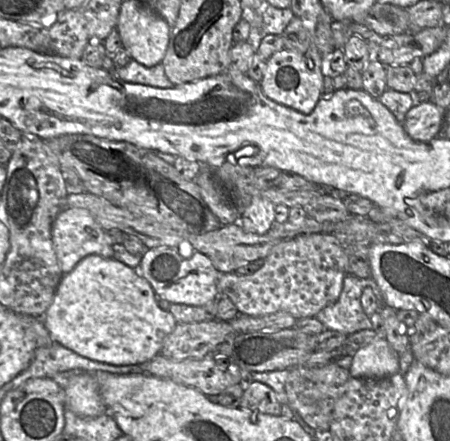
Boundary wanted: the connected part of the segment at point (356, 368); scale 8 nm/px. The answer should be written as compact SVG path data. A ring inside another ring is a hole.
M378 337L353 354L350 375L356 378L381 378L399 372L399 354L384 337Z

